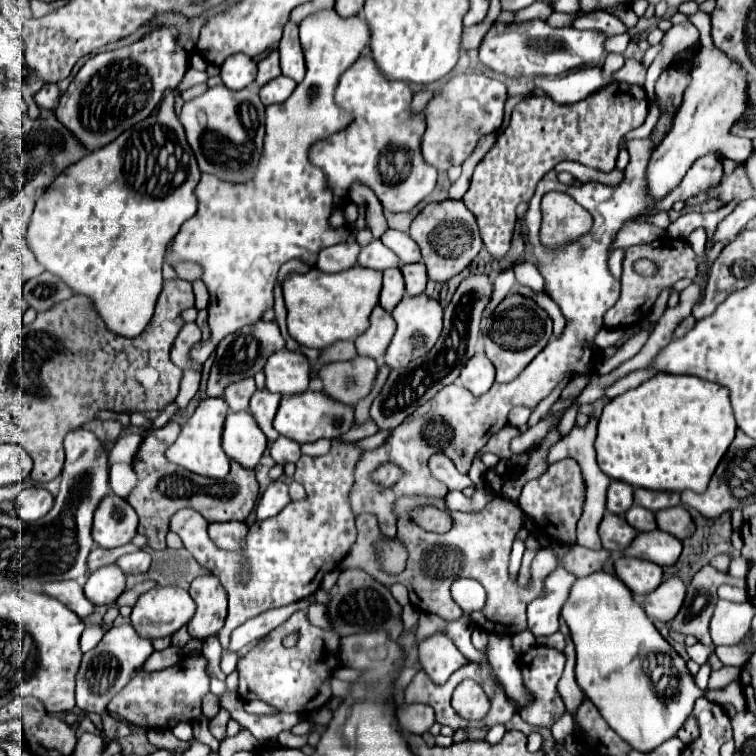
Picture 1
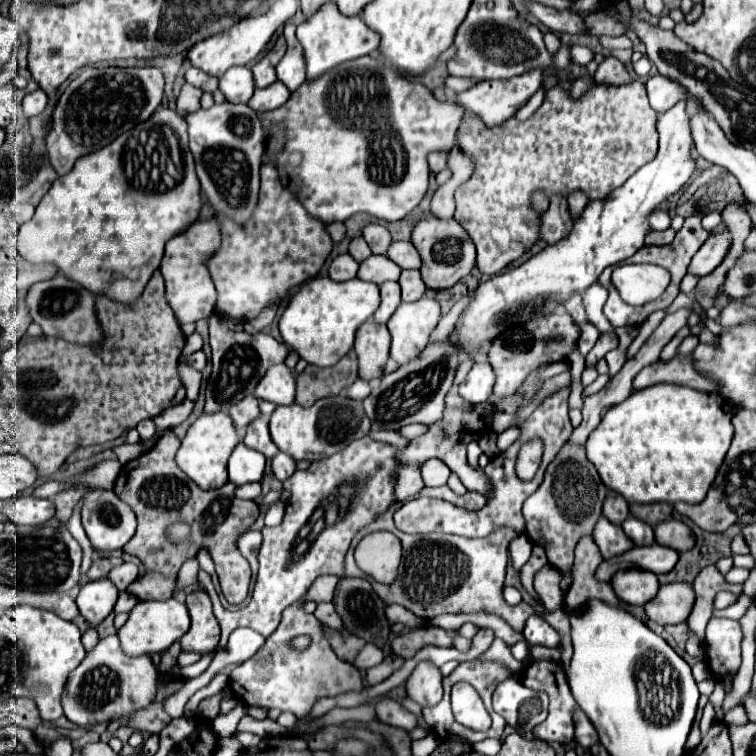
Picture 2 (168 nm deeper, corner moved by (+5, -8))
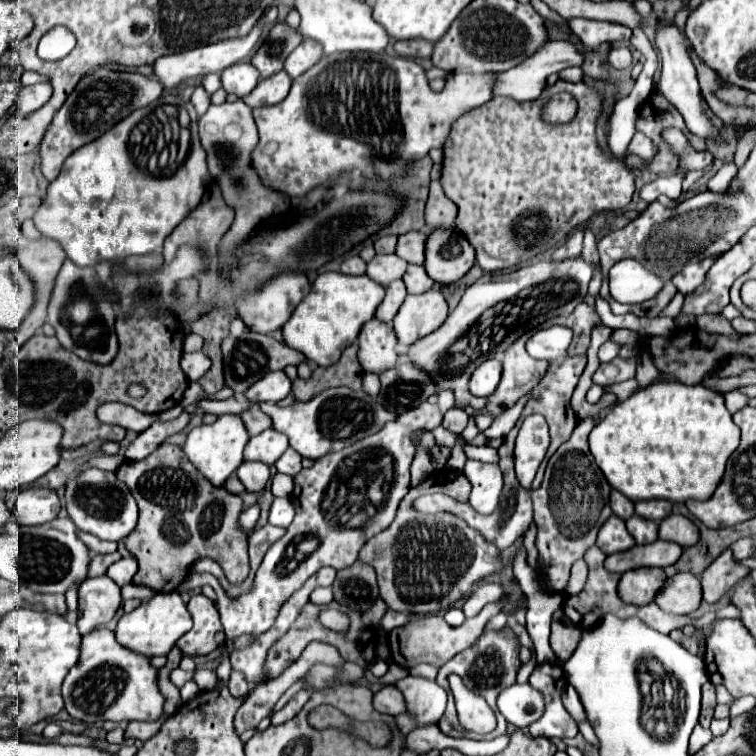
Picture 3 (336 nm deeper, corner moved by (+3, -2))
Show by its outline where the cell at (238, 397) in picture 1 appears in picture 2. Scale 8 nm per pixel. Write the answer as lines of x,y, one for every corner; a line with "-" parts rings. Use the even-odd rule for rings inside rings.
247,395
243,401
235,403
235,407
231,407
229,415
231,415
237,429
245,429
251,421
255,421
261,415
259,401
253,395

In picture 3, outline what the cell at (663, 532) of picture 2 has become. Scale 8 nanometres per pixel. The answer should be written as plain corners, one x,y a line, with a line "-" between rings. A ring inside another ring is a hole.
669,515
659,523
659,539
673,541
681,547
691,547
699,541
699,529
683,515

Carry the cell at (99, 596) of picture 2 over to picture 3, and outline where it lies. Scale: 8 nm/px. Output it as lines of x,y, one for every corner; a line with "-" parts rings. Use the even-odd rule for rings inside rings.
101,575
101,577
87,577
81,585
79,585
79,619
77,619
77,627
79,627
79,633
91,633
93,629
109,623
115,615
115,611
119,609
121,605
121,589
117,585
113,585
113,581
109,581
107,575

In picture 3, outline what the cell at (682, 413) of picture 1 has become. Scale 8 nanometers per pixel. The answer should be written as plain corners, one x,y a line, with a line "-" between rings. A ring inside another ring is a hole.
679,381
653,383
627,401
615,403
611,411
589,433
589,447
595,463
603,471
609,485
631,501
669,499
673,503
687,499
709,499
719,485
729,455
739,445
739,427
733,423
725,407
723,395
705,385
685,385

